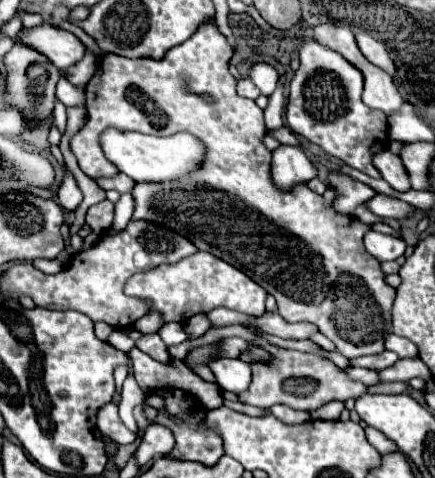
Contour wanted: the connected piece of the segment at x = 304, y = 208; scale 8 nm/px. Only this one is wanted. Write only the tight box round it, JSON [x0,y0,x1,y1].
[70,18,396,358]

